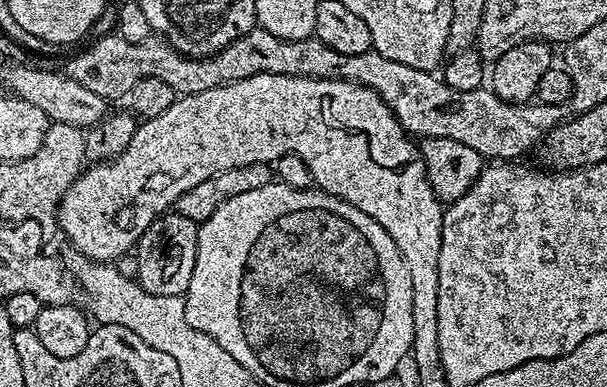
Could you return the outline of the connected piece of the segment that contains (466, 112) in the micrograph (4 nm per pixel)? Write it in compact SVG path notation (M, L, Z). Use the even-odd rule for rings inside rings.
M259 26L230 42L230 46L213 56L195 58L175 52L168 43L152 38L130 42L121 36L109 34L94 41L85 52L78 53L66 69L69 80L86 86L86 90L109 102L115 102L119 96L120 99L127 97L130 86L141 78L158 78L167 82L180 96L193 96L208 88L217 88L219 84L233 84L258 74L313 76L319 80L349 80L352 84L361 84L380 95L400 125L413 137L454 138L454 142L462 142L478 150L480 156L492 162L512 162L524 158L566 116L565 109L558 104L508 104L488 86L465 92L450 90L450 86L446 86L436 72L402 66L402 62L382 58L382 54L375 50L347 56L338 54L338 50L330 50L330 46L321 40L274 38L274 34Z

